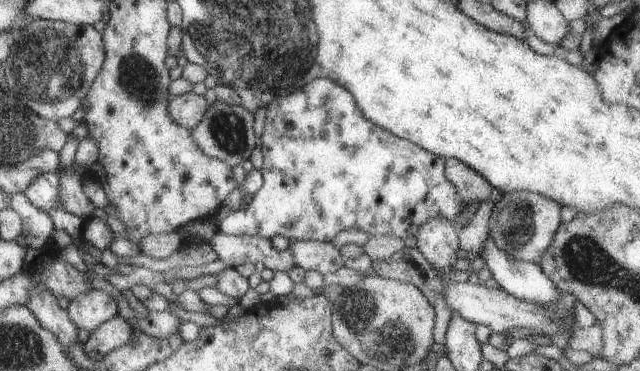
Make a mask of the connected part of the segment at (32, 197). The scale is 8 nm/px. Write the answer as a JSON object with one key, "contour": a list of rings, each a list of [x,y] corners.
{"contour":[[[56,173],[38,176],[25,191],[30,203],[42,211],[62,209],[59,178]]]}

